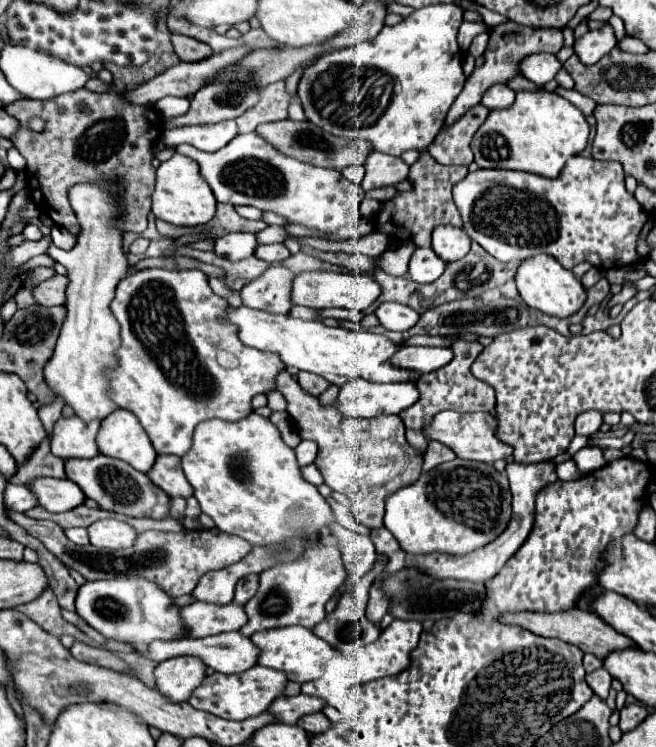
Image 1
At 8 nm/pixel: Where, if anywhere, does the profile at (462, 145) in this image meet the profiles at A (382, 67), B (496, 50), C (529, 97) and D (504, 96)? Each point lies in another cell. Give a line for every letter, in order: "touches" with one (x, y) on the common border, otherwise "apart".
A: touches (435, 135)
B: touches (462, 114)
C: touches (474, 134)
D: touches (485, 106)

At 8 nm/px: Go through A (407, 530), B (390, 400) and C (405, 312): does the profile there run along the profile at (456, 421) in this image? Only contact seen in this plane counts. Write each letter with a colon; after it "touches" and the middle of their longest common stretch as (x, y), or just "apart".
A: touches (474, 461)
B: apart
C: apart

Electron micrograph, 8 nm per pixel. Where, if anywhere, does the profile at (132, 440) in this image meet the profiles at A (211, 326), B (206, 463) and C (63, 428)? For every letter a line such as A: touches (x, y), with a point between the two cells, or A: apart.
A: touches (142, 427)
B: apart
C: touches (96, 437)

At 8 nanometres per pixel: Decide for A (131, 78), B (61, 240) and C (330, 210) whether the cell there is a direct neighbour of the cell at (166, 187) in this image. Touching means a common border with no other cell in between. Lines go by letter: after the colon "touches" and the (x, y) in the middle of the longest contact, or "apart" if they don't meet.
A: touches (152, 190)
B: apart
C: touches (199, 173)

